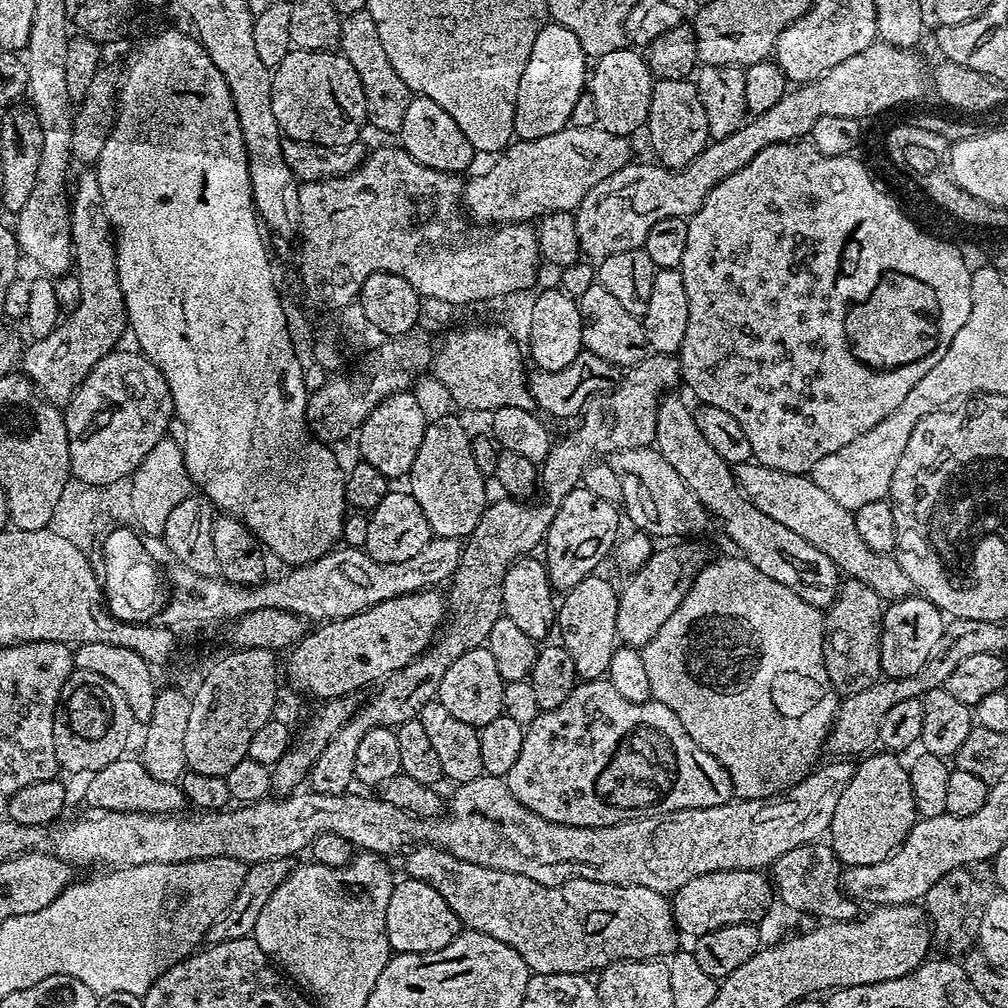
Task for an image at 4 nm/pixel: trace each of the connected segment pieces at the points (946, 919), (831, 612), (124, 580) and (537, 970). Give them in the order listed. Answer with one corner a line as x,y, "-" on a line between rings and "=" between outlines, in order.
971,867
950,870
924,895
922,907
932,930
932,944
940,947
945,957
960,958
977,947
982,926
982,914
992,901
994,888
=
845,579
840,594
824,616
824,665
832,687
841,697
858,694
881,679
880,626
882,601
866,582
=
113,527
103,539
102,587
105,603
112,616
127,624
151,623
169,599
168,588
162,573
151,563
150,552
140,540
141,535
131,527
=
432,844
413,847
404,858
404,868
408,871
405,873
411,879
434,886
434,890
438,890
438,894
446,898
446,906
454,910
454,914
465,929
490,934
490,938
506,942
506,946
522,954
522,962
526,962
529,973
537,976
575,972
592,974
619,960
668,958
677,951
676,943
682,940
672,913
671,899
665,893
655,892
646,886
568,880
565,884
547,888
534,882
534,878
526,878
522,874
510,874
506,870
490,870
486,866
454,858
454,854
435,848

